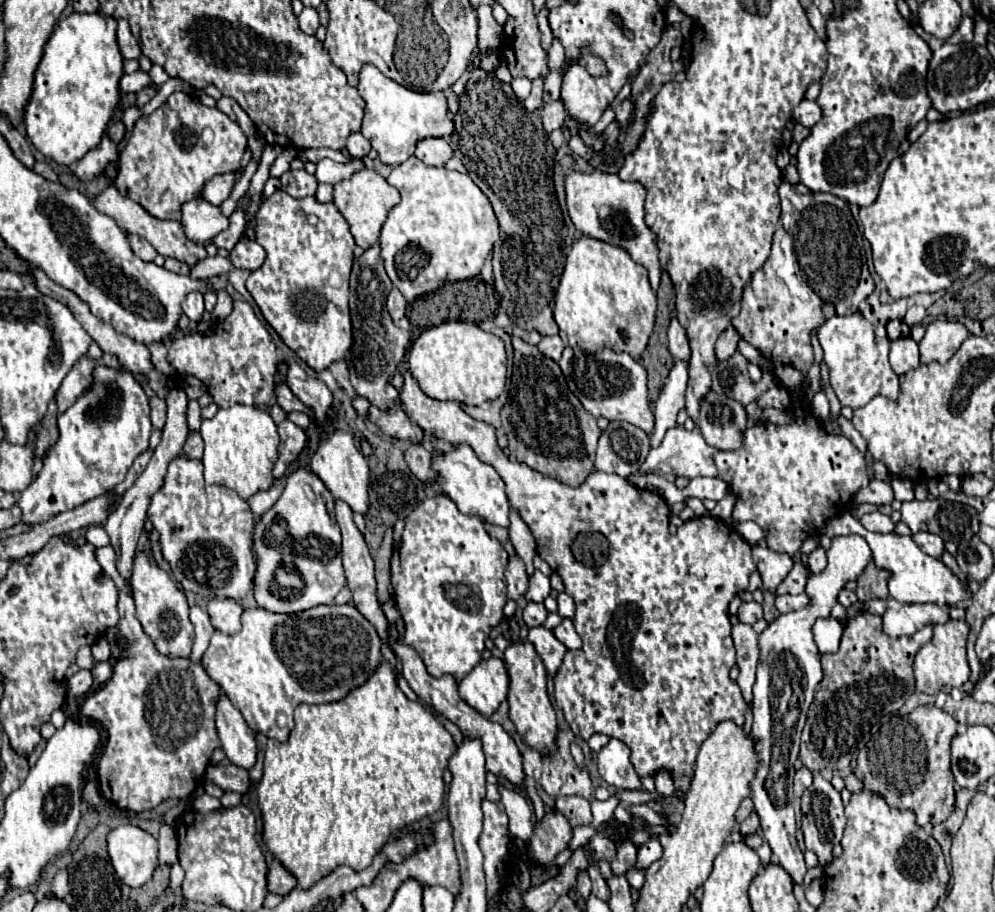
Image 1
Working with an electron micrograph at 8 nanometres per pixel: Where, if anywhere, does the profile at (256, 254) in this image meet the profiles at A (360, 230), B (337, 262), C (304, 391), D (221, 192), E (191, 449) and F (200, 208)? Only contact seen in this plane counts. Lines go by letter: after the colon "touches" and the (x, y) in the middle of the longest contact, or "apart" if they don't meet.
A: apart
B: touches (265, 254)
C: apart
D: apart
E: apart
F: apart

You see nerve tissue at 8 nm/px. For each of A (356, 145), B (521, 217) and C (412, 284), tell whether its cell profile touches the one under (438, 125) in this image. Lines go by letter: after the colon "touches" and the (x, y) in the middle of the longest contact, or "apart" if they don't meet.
A: touches (366, 139)
B: touches (454, 126)
C: touches (401, 163)

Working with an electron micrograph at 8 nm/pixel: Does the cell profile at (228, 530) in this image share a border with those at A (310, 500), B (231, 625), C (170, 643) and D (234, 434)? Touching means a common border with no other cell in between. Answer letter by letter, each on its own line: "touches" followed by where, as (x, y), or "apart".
A: touches (254, 573)
B: touches (222, 598)
C: touches (179, 585)
D: touches (218, 484)

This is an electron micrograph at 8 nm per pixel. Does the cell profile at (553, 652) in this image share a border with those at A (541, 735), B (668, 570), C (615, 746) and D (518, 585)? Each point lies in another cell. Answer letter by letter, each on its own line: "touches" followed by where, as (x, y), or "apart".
A: touches (538, 655)
B: touches (561, 662)
C: apart
D: apart

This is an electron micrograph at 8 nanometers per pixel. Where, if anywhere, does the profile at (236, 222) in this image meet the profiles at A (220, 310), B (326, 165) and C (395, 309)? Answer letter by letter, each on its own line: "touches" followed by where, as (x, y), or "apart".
A: apart
B: apart
C: apart

